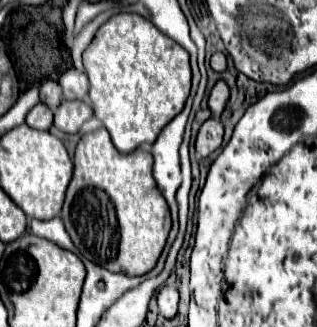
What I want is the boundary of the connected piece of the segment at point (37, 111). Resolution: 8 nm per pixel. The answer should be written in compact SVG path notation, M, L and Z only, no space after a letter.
M37 103L25 117L25 123L33 129L41 129L47 131L53 125L53 111L49 107L45 107L45 103Z

